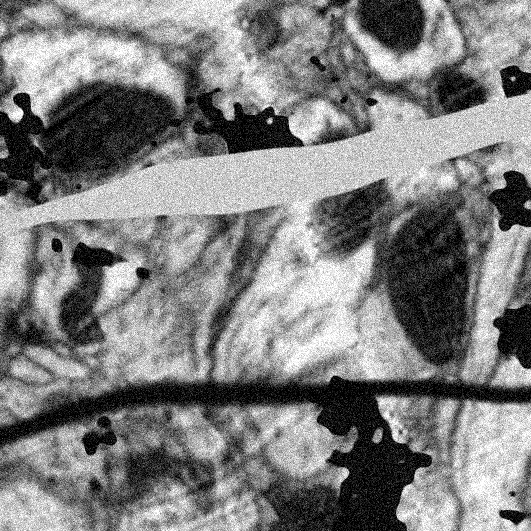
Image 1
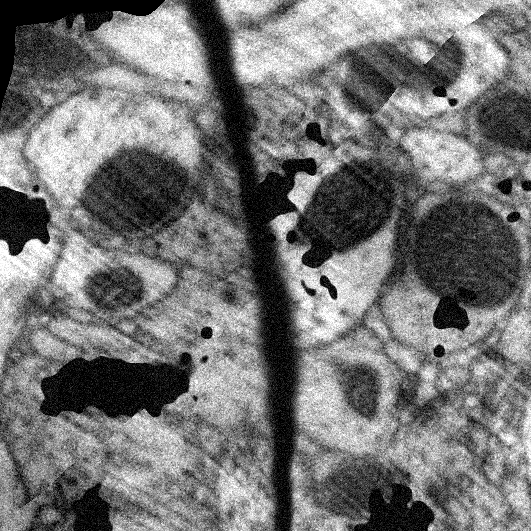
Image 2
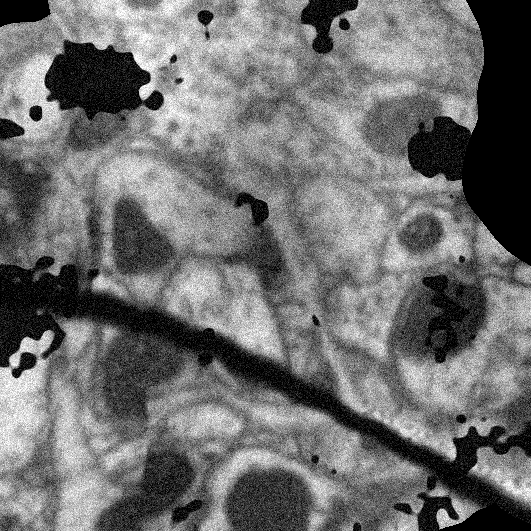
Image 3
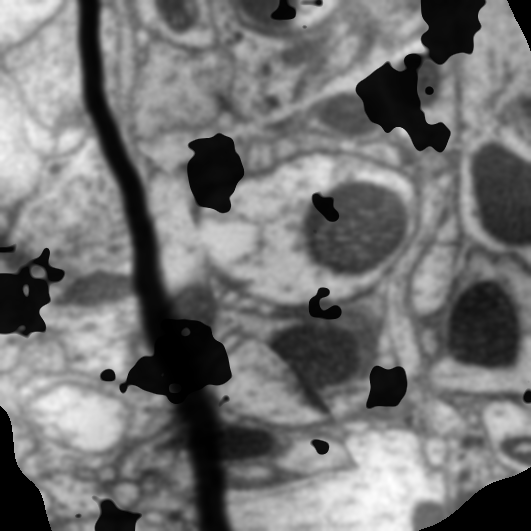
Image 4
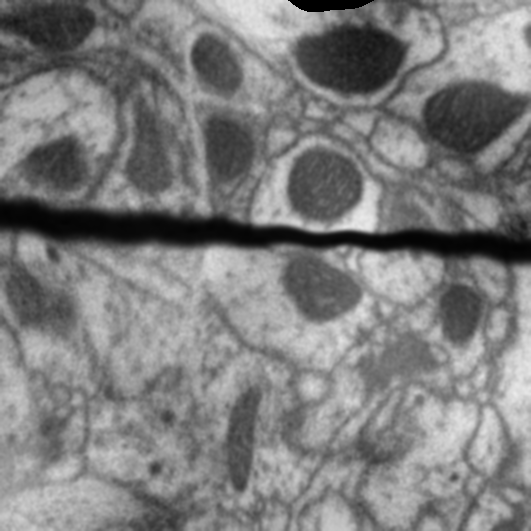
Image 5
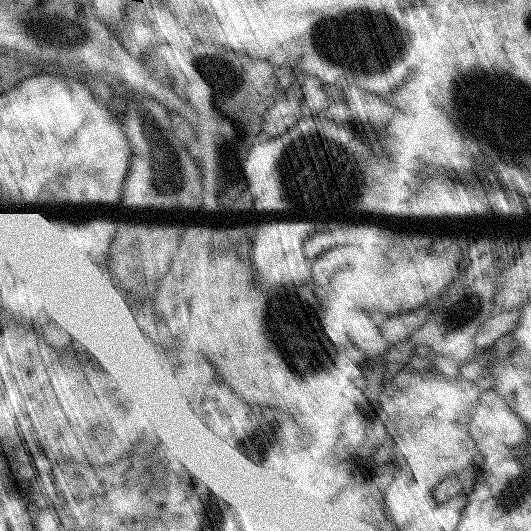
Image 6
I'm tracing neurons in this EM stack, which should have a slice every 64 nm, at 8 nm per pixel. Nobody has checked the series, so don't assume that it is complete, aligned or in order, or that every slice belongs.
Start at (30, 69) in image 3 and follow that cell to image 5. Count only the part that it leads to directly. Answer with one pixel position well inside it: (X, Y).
(325, 530)

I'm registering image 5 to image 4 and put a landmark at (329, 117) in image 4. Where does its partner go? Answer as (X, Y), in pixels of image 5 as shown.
(225, 173)

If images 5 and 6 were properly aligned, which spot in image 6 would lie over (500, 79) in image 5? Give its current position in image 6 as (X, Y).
(514, 71)

